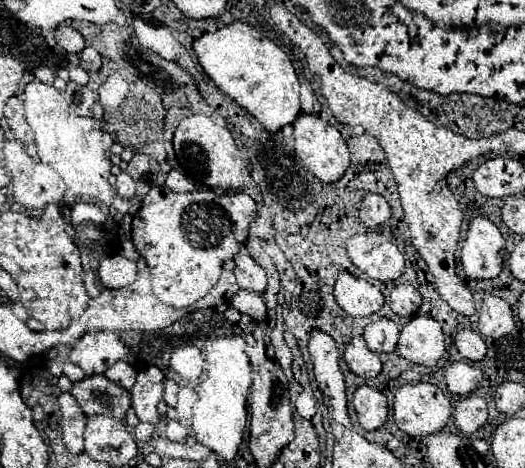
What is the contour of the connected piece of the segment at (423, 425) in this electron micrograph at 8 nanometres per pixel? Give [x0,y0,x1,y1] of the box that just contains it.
[395,382,451,436]

